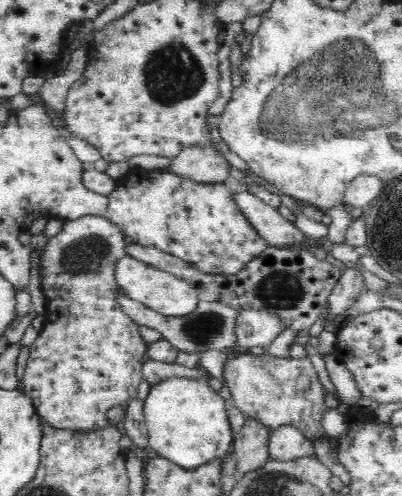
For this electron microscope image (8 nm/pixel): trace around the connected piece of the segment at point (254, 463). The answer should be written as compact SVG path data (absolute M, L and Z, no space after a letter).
M245 416L238 430L231 430L231 450L235 469L244 474L250 469L263 465L269 455L270 428L256 417Z

